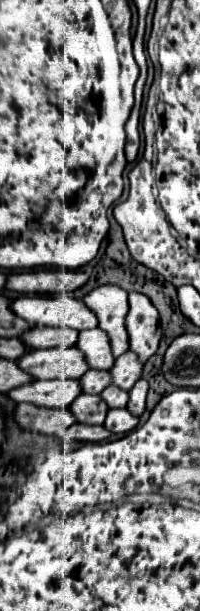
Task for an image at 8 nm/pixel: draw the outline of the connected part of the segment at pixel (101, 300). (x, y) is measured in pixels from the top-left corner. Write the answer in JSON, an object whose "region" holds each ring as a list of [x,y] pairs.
{"region":[[[102,285],[88,293],[84,301],[96,313],[100,329],[110,335],[114,357],[126,353],[130,347],[130,339],[126,333],[126,313],[130,307],[128,293],[116,285]]]}

